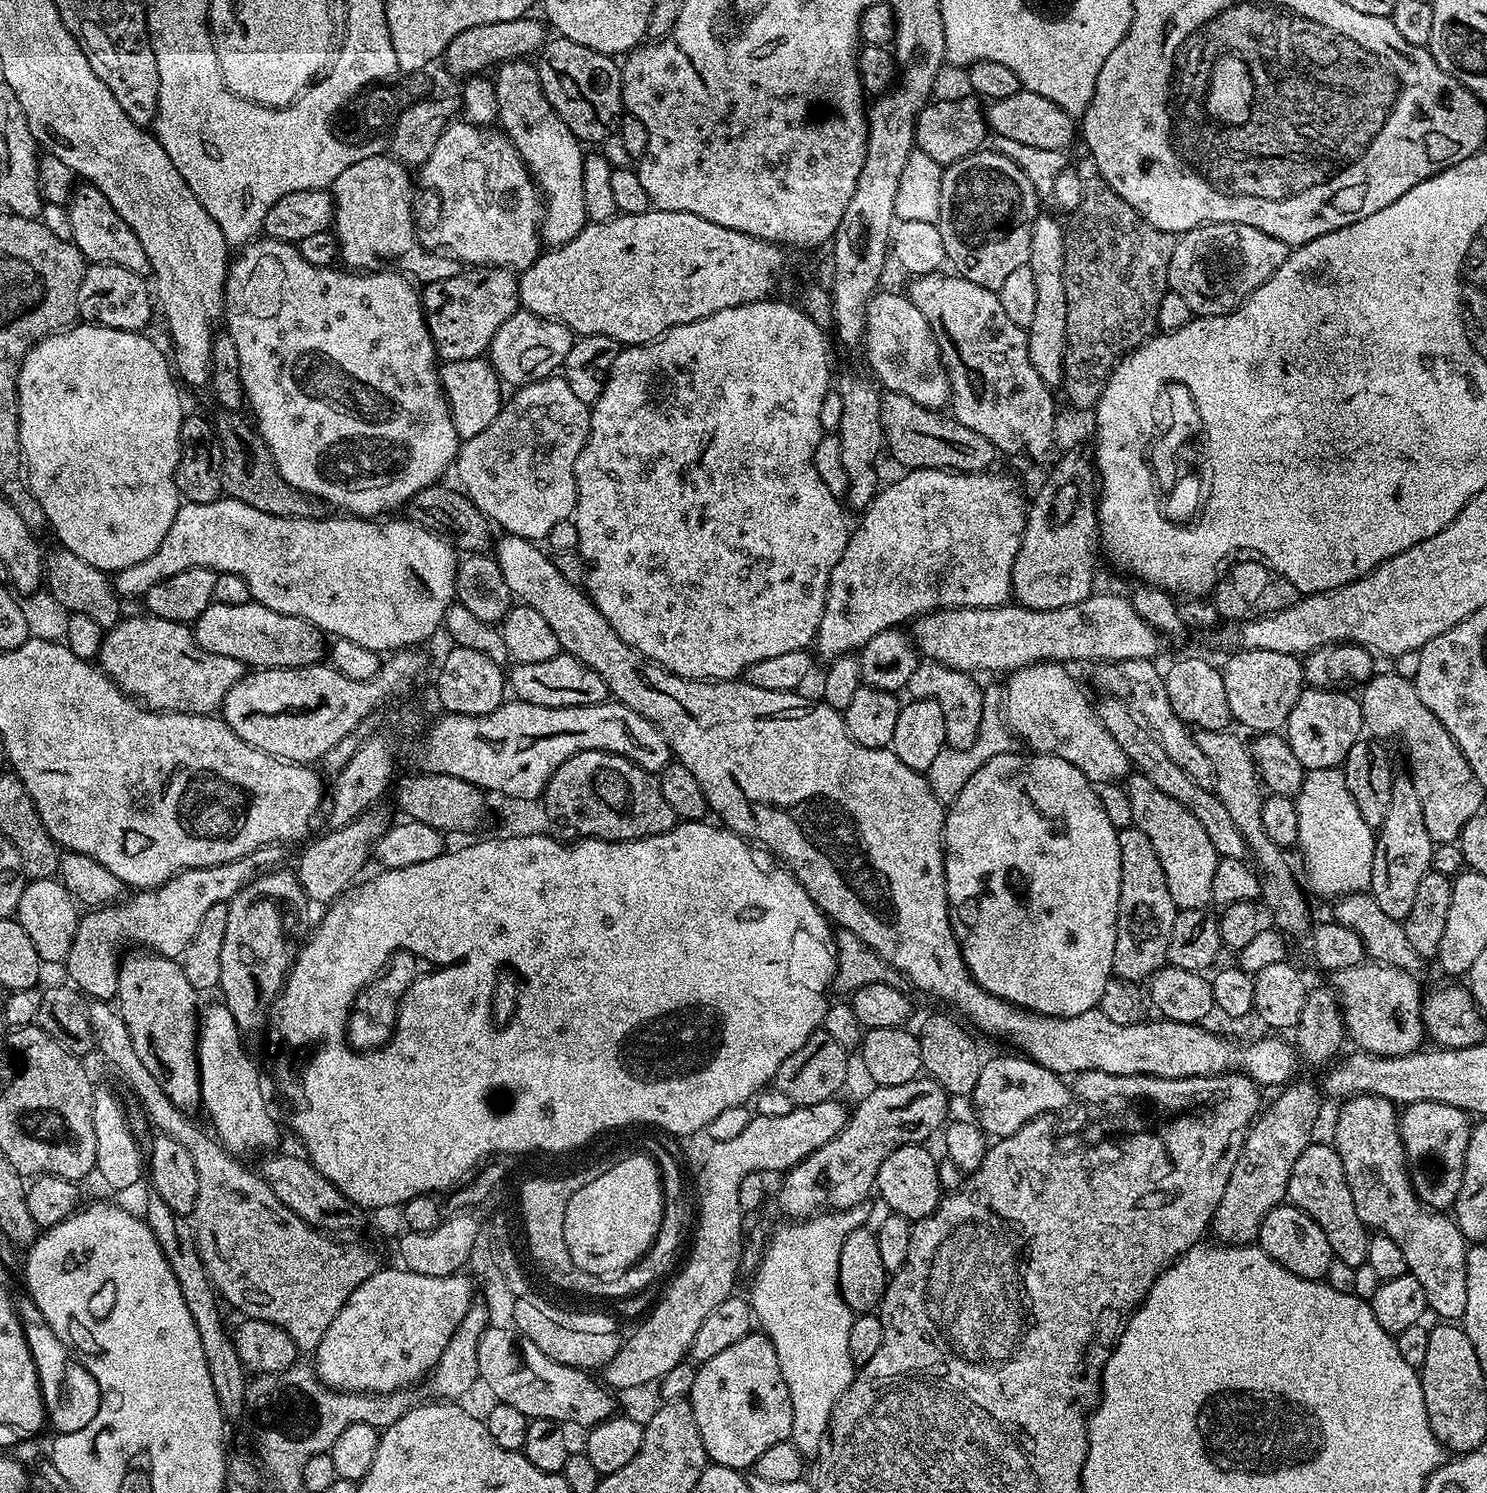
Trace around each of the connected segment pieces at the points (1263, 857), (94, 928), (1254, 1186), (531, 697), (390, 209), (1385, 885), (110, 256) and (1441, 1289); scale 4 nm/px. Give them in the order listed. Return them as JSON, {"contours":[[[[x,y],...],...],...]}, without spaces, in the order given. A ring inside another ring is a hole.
{"contours":[[[[1228,728],[1199,730],[1195,733],[1195,738],[1198,750],[1202,750],[1202,754],[1206,754],[1206,759],[1210,761],[1210,766],[1214,766],[1215,794],[1222,806],[1226,806],[1234,826],[1238,826],[1238,834],[1242,834],[1254,867],[1260,873],[1260,900],[1265,909],[1268,907],[1272,911],[1272,920],[1277,924],[1273,925],[1289,937],[1300,936],[1304,931],[1305,935],[1313,923],[1312,912],[1308,909],[1307,898],[1304,897],[1305,889],[1302,884],[1300,889],[1300,884],[1284,857],[1287,856],[1285,849],[1270,842],[1270,834],[1266,834],[1266,829],[1262,827],[1262,802],[1266,792],[1256,772],[1256,764],[1252,761],[1249,745],[1243,744]]],[[[269,846],[254,850],[234,862],[185,868],[154,889],[136,890],[131,893],[132,897],[129,895],[115,904],[85,911],[66,961],[68,976],[73,980],[69,981],[85,997],[111,1001],[116,994],[120,961],[125,949],[135,946],[140,950],[157,952],[160,956],[183,956],[186,946],[190,946],[190,938],[194,938],[194,934],[198,934],[198,926],[202,926],[202,914],[206,914],[210,906],[227,904],[257,876],[273,871],[278,864],[276,852],[275,847]]],[[[1293,1079],[1279,1089],[1280,1097],[1257,1115],[1246,1134],[1238,1162],[1230,1170],[1230,1182],[1226,1182],[1222,1202],[1218,1202],[1210,1225],[1211,1235],[1228,1244],[1224,1246],[1248,1246],[1259,1237],[1262,1218],[1285,1203],[1290,1170],[1294,1170],[1298,1154],[1313,1143],[1312,1131],[1320,1116],[1322,1092],[1317,1085],[1315,1088],[1310,1081],[1300,1079]]],[[[561,654],[546,658],[546,662],[513,663],[506,672],[506,684],[517,701],[534,706],[569,708],[570,706],[594,706],[605,703],[610,693],[606,682],[594,674],[589,664],[578,662],[578,658]]],[[[366,154],[338,174],[330,191],[336,203],[334,231],[340,243],[339,259],[345,260],[348,263],[345,265],[352,270],[376,270],[397,260],[399,267],[421,285],[454,278],[454,274],[462,271],[460,261],[425,248],[416,239],[414,180],[408,177],[408,172],[409,169],[391,155]]],[[[1393,775],[1390,790],[1390,810],[1386,813],[1386,822],[1375,833],[1376,849],[1372,863],[1372,887],[1370,894],[1382,906],[1382,914],[1390,914],[1390,918],[1403,922],[1414,907],[1414,898],[1418,895],[1418,882],[1430,871],[1432,866],[1433,842],[1426,830],[1426,818],[1422,810],[1422,798],[1418,798],[1418,790],[1414,786],[1411,775]]],[[[87,182],[81,183],[73,191],[72,203],[67,205],[67,210],[70,214],[70,227],[74,230],[71,241],[78,246],[85,261],[94,264],[117,264],[142,277],[151,273],[150,258],[146,258],[142,242],[138,242],[134,230],[130,230],[126,222],[122,222],[122,218],[114,210],[114,206],[110,206],[102,190]]],[[[1358,1095],[1345,1099],[1341,1104],[1344,1105],[1336,1116],[1334,1147],[1337,1158],[1342,1162],[1342,1170],[1346,1174],[1346,1182],[1354,1198],[1354,1210],[1358,1210],[1358,1218],[1362,1218],[1369,1230],[1394,1238],[1394,1242],[1402,1246],[1409,1273],[1418,1278],[1418,1282],[1422,1282],[1428,1307],[1433,1313],[1436,1311],[1440,1315],[1441,1321],[1463,1321],[1466,1310],[1466,1254],[1469,1245],[1451,1215],[1424,1207],[1416,1197],[1416,1192],[1412,1189],[1412,1179],[1408,1177],[1408,1159],[1400,1137],[1397,1105],[1381,1096]]]]}

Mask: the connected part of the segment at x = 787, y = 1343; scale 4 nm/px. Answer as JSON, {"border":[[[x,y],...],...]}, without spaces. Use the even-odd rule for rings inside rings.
{"border":[[[824,1210],[807,1220],[785,1223],[785,1228],[778,1229],[773,1234],[772,1241],[768,1245],[766,1243],[763,1245],[760,1263],[754,1269],[756,1277],[752,1280],[752,1296],[750,1295],[752,1314],[759,1331],[768,1337],[768,1341],[774,1346],[774,1354],[778,1354],[778,1366],[782,1366],[782,1378],[786,1382],[786,1390],[790,1390],[790,1402],[792,1403],[792,1435],[790,1439],[792,1445],[805,1458],[819,1457],[822,1442],[825,1436],[828,1435],[830,1414],[834,1410],[838,1398],[842,1398],[842,1394],[850,1386],[854,1375],[854,1365],[850,1358],[850,1326],[852,1325],[854,1314],[850,1310],[850,1306],[846,1306],[838,1286],[838,1257],[842,1255],[842,1242],[846,1231],[844,1216],[845,1213],[840,1210]]]}

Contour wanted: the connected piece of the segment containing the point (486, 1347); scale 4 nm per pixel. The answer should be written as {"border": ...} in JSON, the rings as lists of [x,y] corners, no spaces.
{"border":[[[489,1326],[478,1342],[478,1370],[480,1380],[496,1395],[501,1404],[522,1410],[529,1421],[555,1420],[561,1426],[577,1424],[587,1430],[617,1415],[616,1400],[611,1391],[595,1375],[583,1368],[571,1368],[554,1362],[534,1342],[521,1336],[515,1327]]]}

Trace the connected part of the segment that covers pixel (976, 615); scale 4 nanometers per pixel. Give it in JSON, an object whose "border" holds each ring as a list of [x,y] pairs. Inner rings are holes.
{"border":[[[1093,594],[1082,602],[1058,610],[1030,610],[1012,602],[999,608],[945,608],[919,617],[911,625],[910,635],[921,657],[969,674],[977,674],[976,672],[1011,674],[1031,664],[1069,662],[1068,660],[1096,660],[1095,662],[1152,660],[1162,641],[1156,628],[1138,616],[1129,597],[1124,594],[1123,596]]]}

